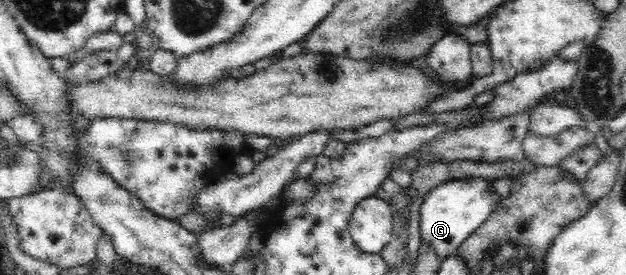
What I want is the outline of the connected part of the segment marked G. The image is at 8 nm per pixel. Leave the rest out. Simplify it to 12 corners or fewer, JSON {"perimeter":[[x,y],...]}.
{"perimeter":[[482,179],[437,185],[420,245],[448,258],[501,201]]}

